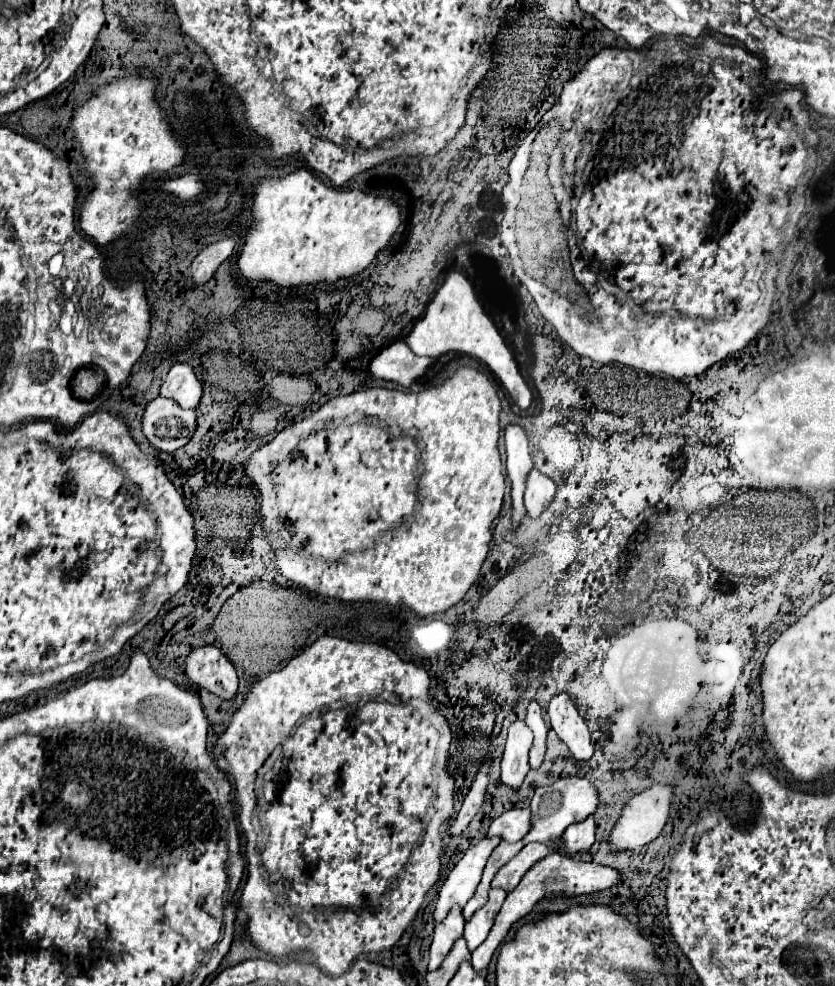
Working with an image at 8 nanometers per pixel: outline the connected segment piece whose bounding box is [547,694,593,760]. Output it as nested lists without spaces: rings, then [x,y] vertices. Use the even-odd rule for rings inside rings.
[[[557,694],[547,712],[551,718],[551,728],[569,746],[575,760],[589,760],[593,756],[591,734],[575,702],[567,694]]]

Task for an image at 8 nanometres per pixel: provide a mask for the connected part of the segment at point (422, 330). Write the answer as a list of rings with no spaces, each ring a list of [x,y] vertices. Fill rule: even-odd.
[[[461,272],[447,274],[445,282],[439,286],[437,294],[429,302],[423,318],[415,324],[415,328],[405,338],[405,342],[417,356],[439,358],[443,354],[453,352],[453,354],[465,354],[465,356],[477,358],[479,362],[489,366],[489,370],[497,376],[497,380],[505,386],[505,390],[521,410],[527,410],[531,406],[531,398],[533,398],[531,388],[523,380],[519,366],[511,350],[507,348],[505,340],[497,332],[495,324],[489,320],[483,306],[477,302],[471,282]]]

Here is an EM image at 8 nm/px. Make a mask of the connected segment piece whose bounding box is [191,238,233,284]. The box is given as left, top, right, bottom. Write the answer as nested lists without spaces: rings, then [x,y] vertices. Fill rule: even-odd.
[[[231,238],[219,240],[219,242],[203,248],[201,254],[191,264],[193,280],[197,284],[205,284],[215,274],[215,270],[221,266],[221,262],[225,262],[231,256],[231,252],[233,252],[233,240]]]

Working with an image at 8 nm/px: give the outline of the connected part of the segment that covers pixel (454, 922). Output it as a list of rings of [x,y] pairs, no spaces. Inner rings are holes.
[[[461,906],[451,908],[451,912],[445,916],[443,922],[439,922],[435,926],[435,936],[433,936],[433,944],[431,944],[431,960],[429,960],[429,970],[439,968],[439,964],[445,960],[445,956],[449,954],[453,942],[463,936],[463,914],[461,914]]]

